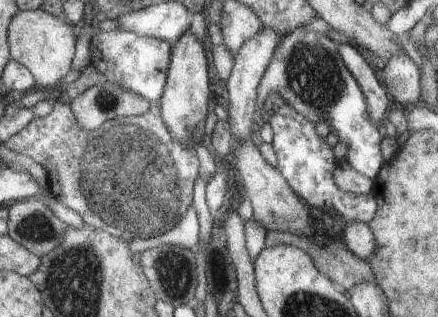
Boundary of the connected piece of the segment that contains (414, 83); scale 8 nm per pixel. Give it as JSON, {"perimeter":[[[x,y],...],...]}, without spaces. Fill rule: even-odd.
{"perimeter":[[[405,52],[391,57],[384,65],[383,82],[393,104],[411,108],[421,102],[420,68]]]}

